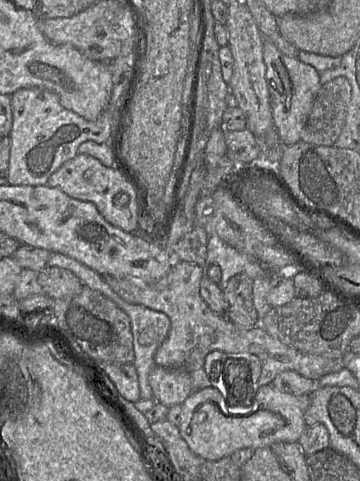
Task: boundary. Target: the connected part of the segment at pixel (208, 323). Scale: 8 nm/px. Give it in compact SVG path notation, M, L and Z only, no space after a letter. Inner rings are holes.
M175 261L171 270L158 282L146 283L137 277L118 278L102 275L111 289L124 301L130 304L145 306L151 310L165 313L170 319L170 329L166 339L155 352L155 364L168 369L185 370L191 377L192 393L208 387L216 387L226 398L225 372L228 369L244 364L244 361L232 361L216 370L213 362L212 377L205 371L207 355L212 351L226 353L249 353L255 355L261 363L261 374L253 384L252 402L260 386L270 385L274 378L284 371L295 371L298 374L318 381L324 375L344 368L344 353L305 354L295 350L272 337L260 324L254 327L242 327L229 321L225 316L212 311L200 296L200 282L205 268L187 261Z

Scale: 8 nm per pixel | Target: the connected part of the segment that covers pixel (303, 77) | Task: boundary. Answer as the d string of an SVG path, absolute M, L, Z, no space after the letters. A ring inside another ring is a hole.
M264 39L263 59L266 65L266 80L273 121L282 143L285 146L291 146L301 140L313 102L321 87L320 73L338 67L341 57L299 51L298 58L293 58L284 55L273 42Z

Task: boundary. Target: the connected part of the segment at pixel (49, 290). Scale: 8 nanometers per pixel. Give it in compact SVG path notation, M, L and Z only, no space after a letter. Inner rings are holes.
M48 266L37 274L43 293L51 299L62 299L78 295L83 288L81 280L70 270Z

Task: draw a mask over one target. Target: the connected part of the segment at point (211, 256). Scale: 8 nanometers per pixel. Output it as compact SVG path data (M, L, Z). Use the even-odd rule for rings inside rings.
M217 235L208 236L206 265L211 264L217 264L221 269L221 280L218 285L222 290L236 274L245 273L253 280L253 304L261 323L272 308L266 300L272 287L272 273L259 261L228 245Z

